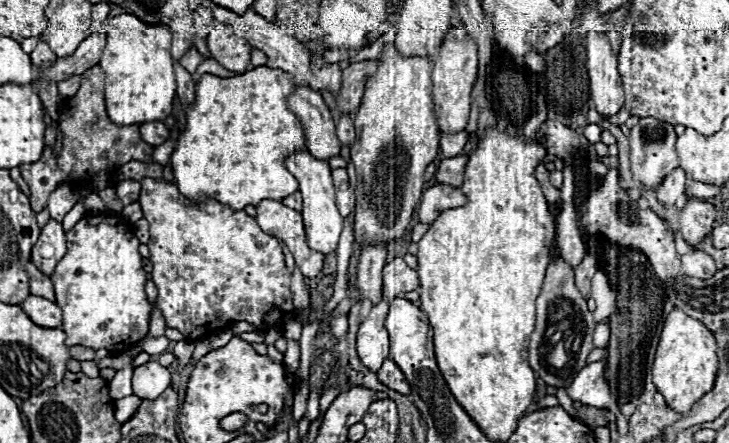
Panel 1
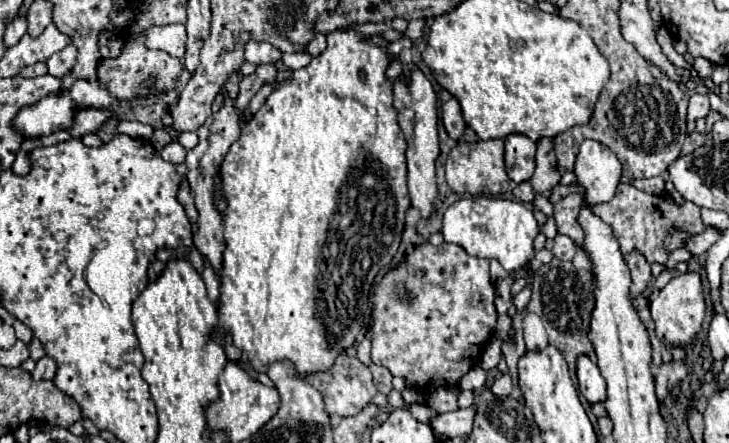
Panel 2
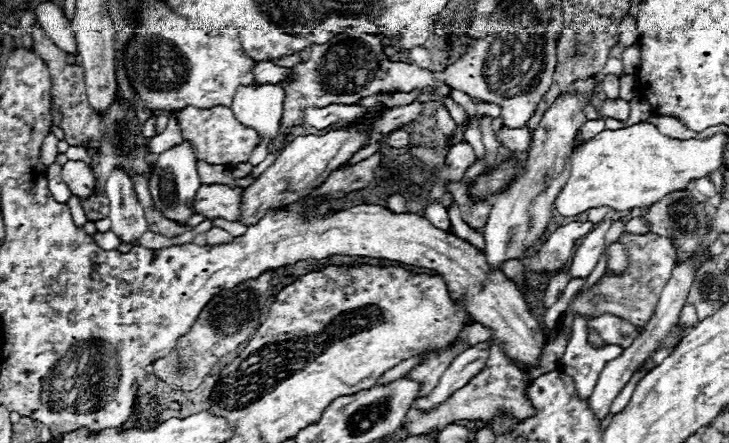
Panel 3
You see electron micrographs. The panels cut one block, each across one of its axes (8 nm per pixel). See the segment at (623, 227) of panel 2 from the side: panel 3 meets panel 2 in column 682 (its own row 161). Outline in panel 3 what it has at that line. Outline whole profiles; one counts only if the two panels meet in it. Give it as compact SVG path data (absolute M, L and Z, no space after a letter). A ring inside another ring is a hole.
M186 106L180 112L176 110L174 116L180 122L182 136L188 138L190 142L196 142L196 158L208 164L222 164L222 166L232 168L240 162L248 162L252 150L260 142L260 134L254 128L240 124L228 106L214 106L210 110Z

